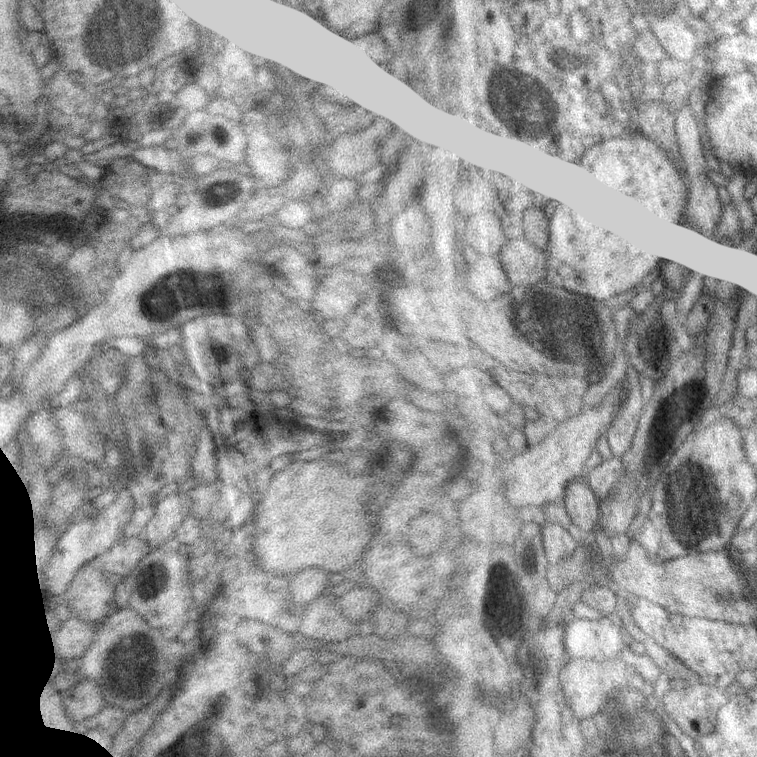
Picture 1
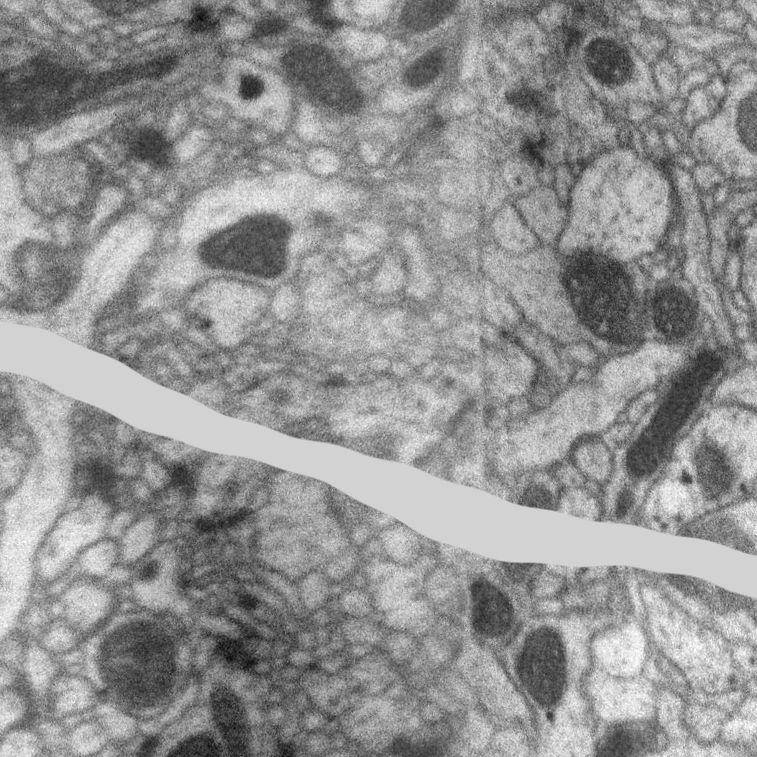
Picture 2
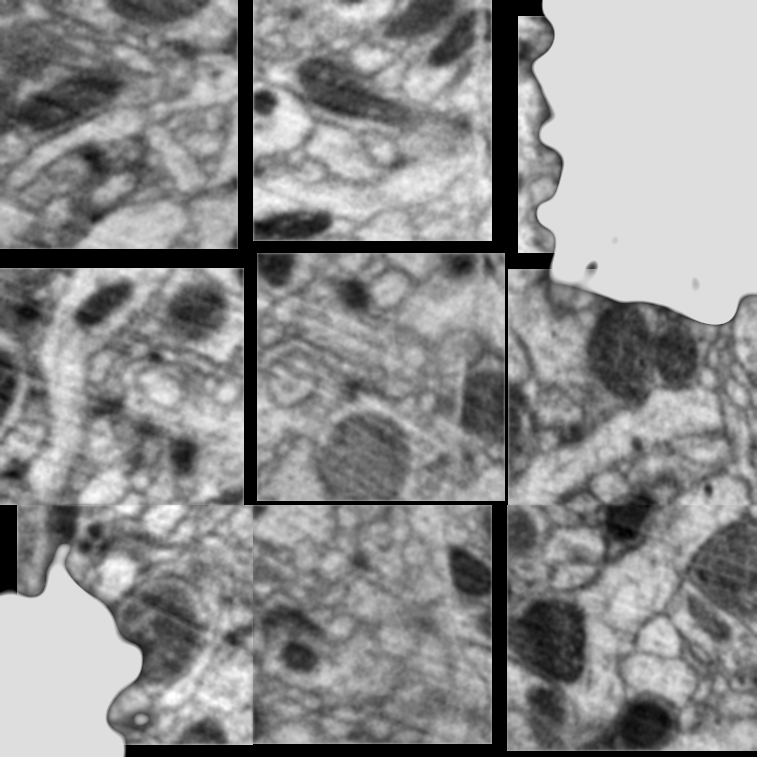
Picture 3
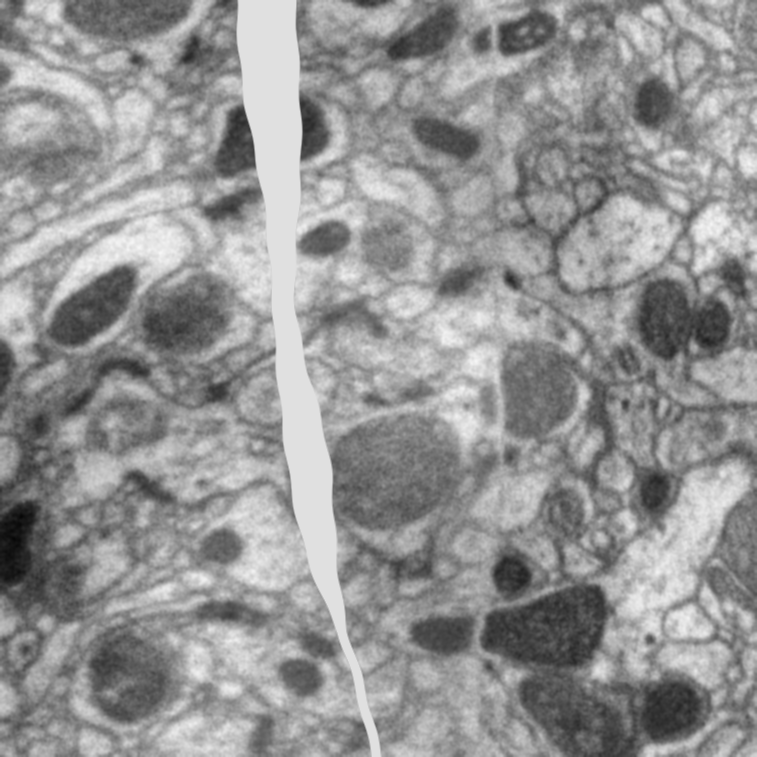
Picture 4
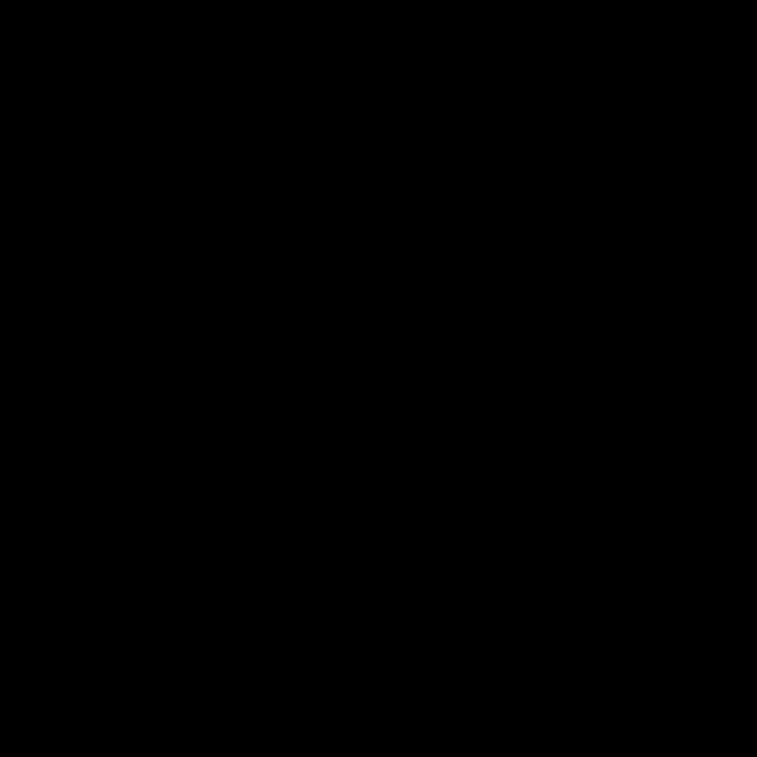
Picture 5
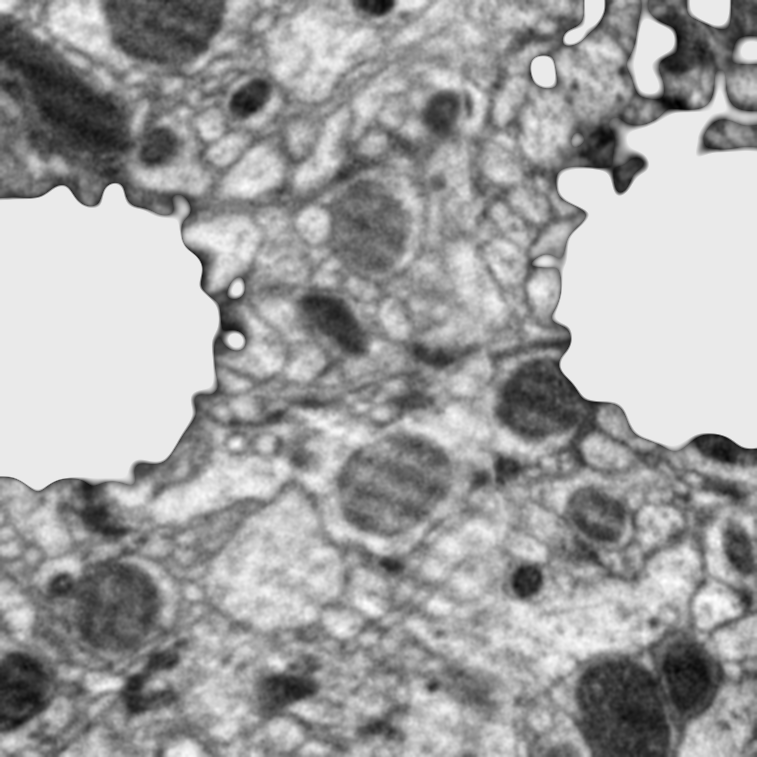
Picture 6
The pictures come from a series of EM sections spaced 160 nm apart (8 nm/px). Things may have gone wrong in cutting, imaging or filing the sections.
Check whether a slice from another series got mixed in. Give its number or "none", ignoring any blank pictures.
none

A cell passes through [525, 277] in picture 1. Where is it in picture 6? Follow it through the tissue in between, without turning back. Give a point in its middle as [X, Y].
[528, 202]

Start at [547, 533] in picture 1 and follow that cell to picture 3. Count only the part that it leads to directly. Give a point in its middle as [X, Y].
[572, 544]

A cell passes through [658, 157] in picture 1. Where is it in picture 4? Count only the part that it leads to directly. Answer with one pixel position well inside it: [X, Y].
[625, 239]

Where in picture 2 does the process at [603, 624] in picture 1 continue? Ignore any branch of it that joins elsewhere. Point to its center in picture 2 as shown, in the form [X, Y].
[623, 651]

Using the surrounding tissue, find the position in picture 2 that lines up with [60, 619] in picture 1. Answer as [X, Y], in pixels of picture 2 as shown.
[54, 611]

